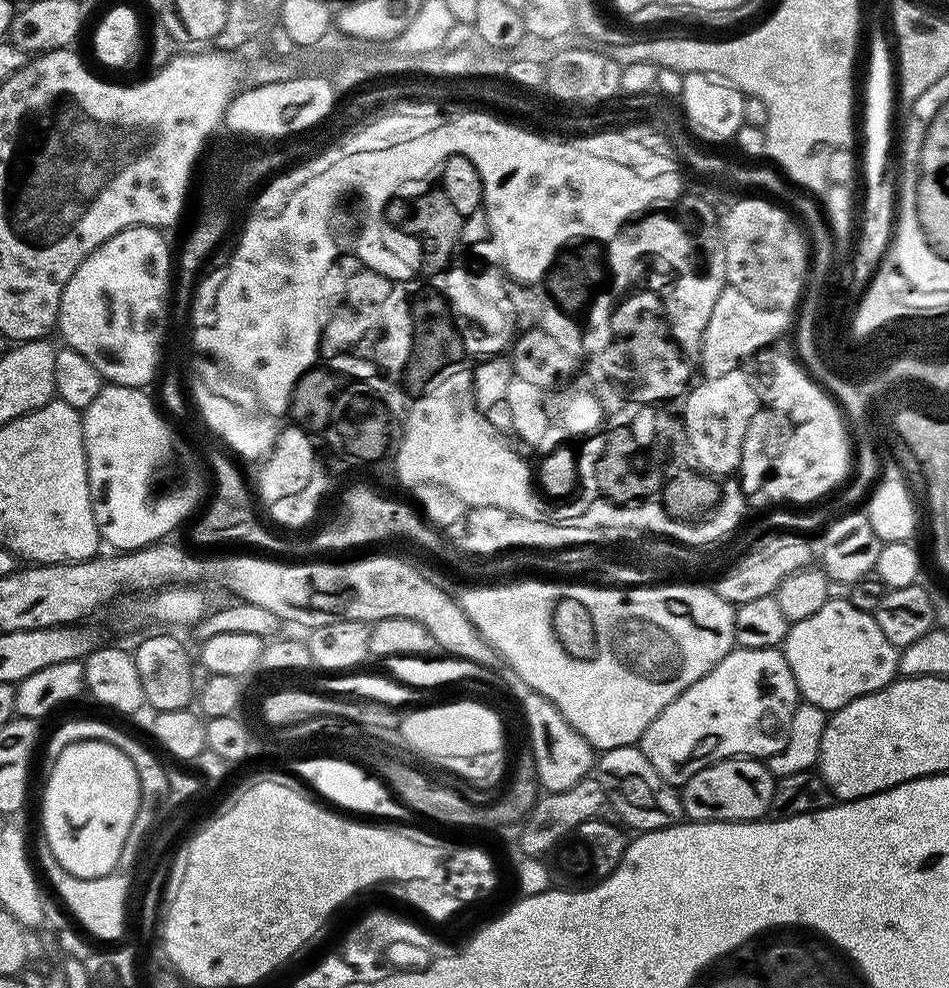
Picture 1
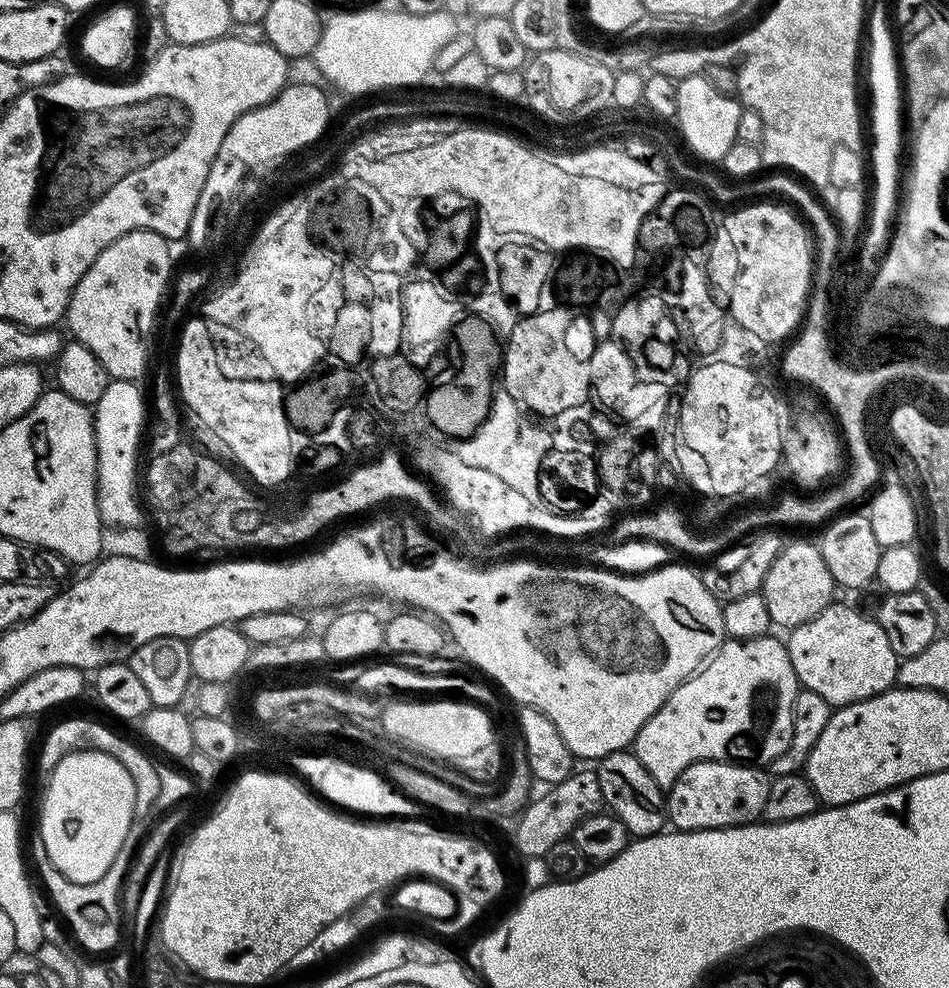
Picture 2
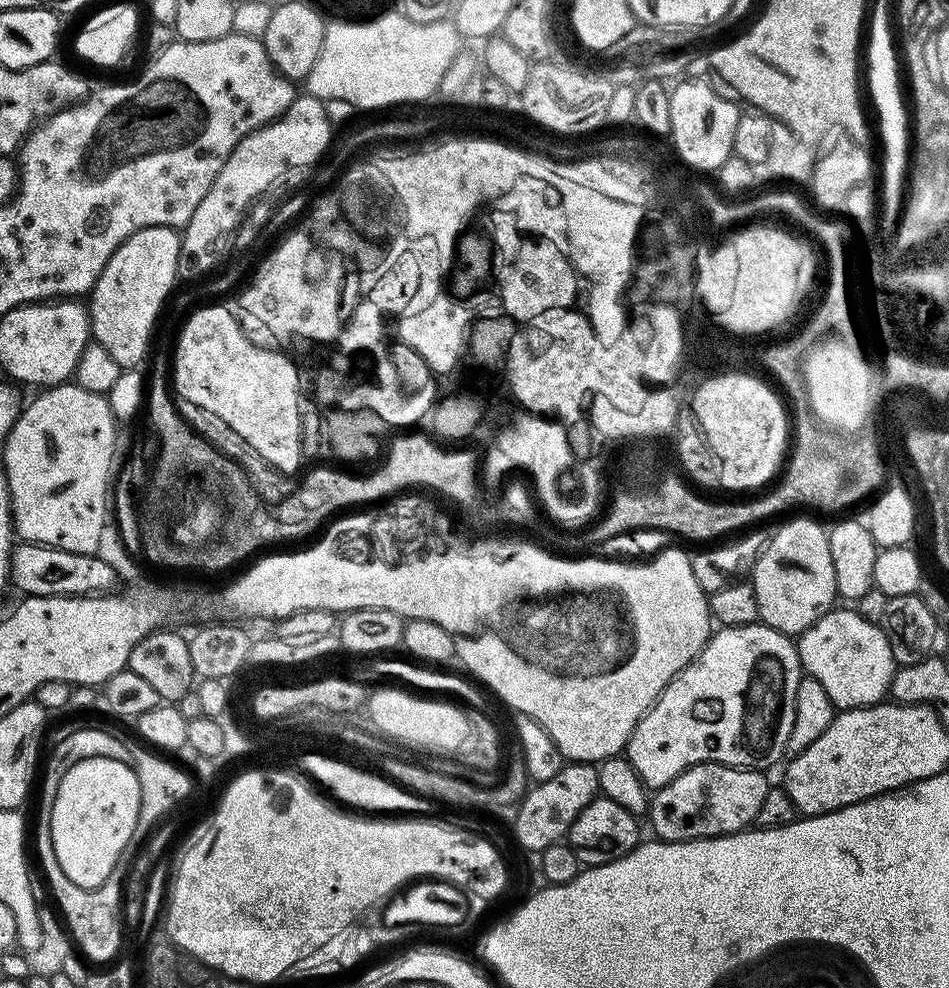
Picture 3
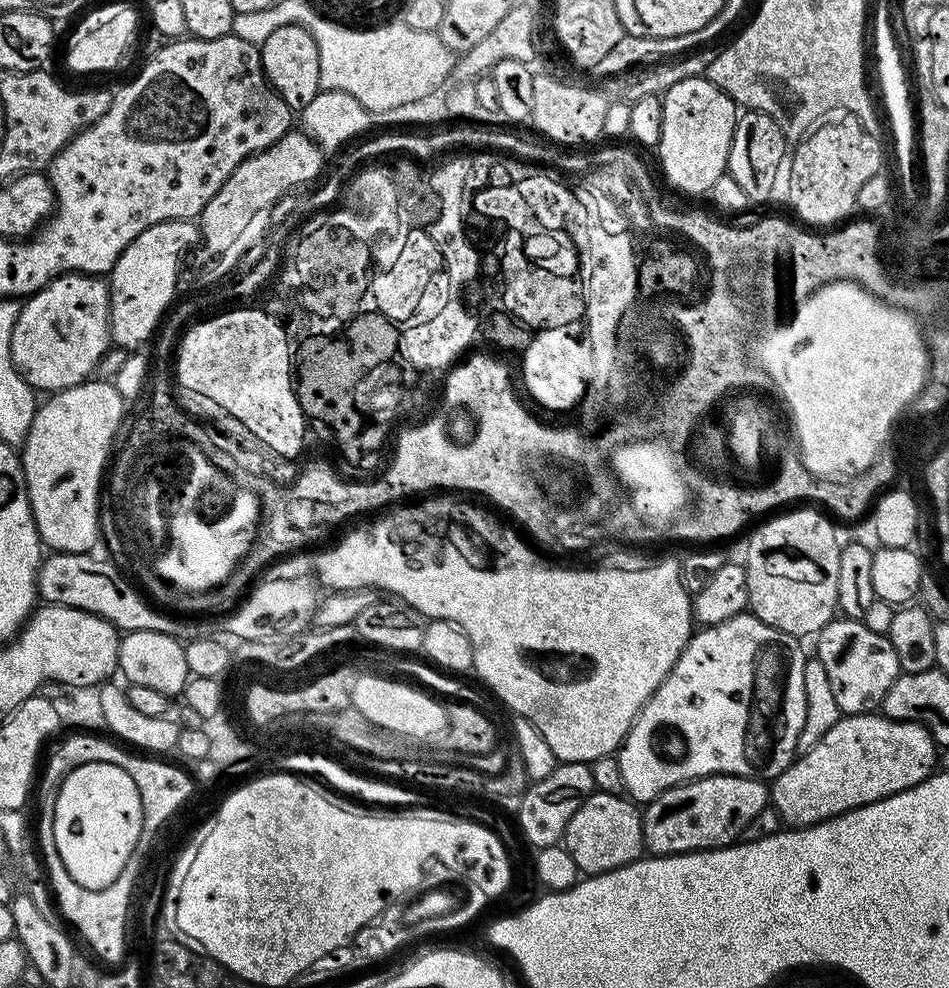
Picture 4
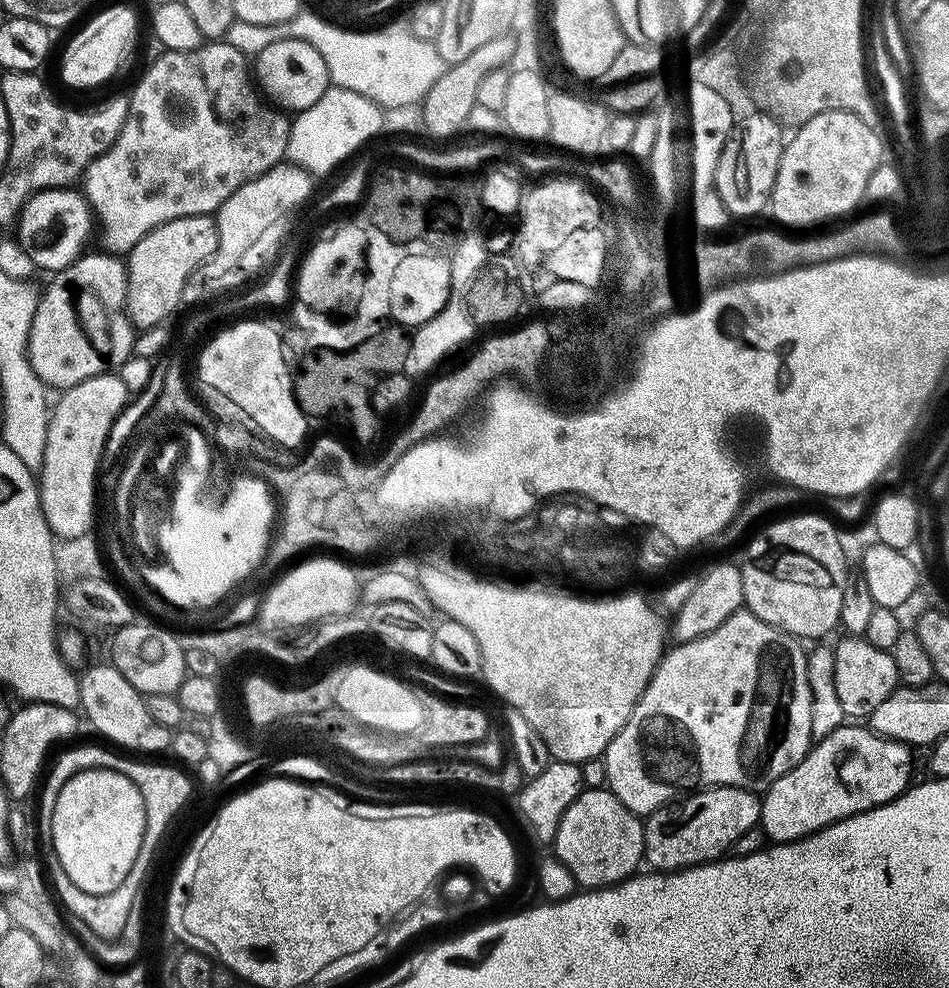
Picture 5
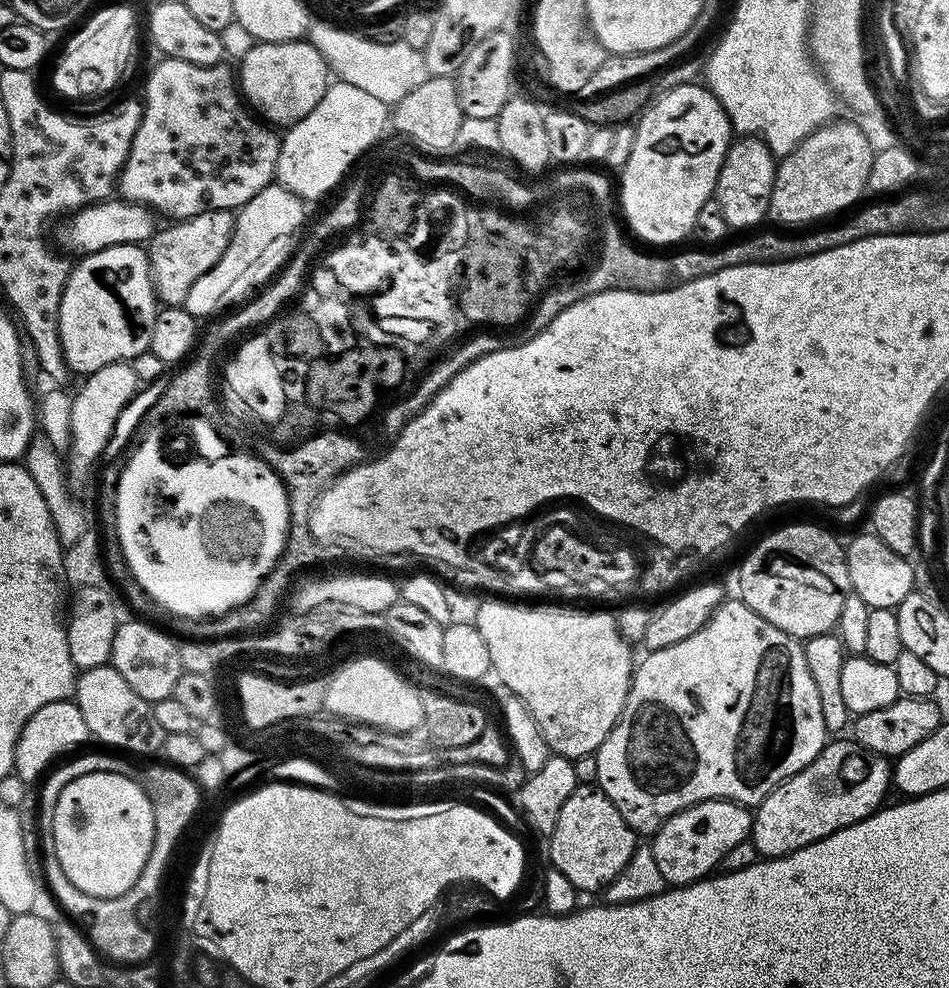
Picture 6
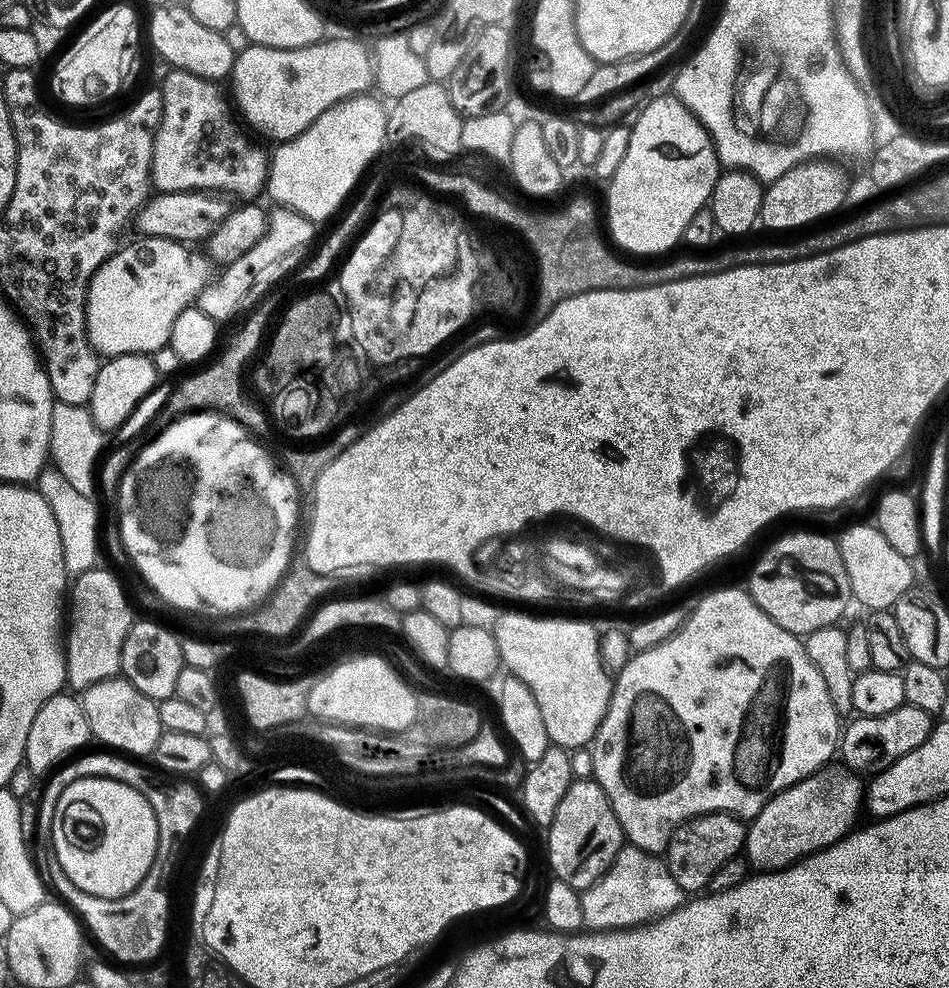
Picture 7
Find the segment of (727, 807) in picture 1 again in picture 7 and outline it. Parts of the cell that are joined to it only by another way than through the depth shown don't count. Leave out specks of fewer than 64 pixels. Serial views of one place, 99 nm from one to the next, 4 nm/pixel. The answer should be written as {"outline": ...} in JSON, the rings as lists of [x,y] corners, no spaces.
{"outline":[[[711,812],[687,820],[672,833],[666,849],[666,863],[674,881],[678,882],[678,886],[686,894],[703,893],[710,878],[714,878],[718,866],[743,853],[745,835],[745,821],[729,812]]]}

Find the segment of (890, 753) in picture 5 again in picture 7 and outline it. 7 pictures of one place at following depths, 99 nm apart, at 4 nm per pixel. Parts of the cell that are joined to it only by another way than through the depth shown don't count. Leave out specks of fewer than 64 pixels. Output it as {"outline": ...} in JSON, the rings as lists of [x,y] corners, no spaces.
{"outline":[[[822,767],[814,774],[799,780],[794,786],[782,790],[774,798],[770,798],[766,802],[766,806],[762,806],[762,810],[757,816],[751,817],[746,828],[743,855],[753,869],[762,872],[777,872],[783,868],[789,868],[790,865],[797,864],[810,854],[820,852],[834,842],[838,842],[857,827],[856,815],[862,812],[866,791],[865,781],[848,768],[832,767]]]}

